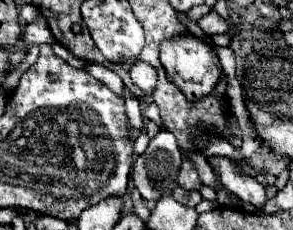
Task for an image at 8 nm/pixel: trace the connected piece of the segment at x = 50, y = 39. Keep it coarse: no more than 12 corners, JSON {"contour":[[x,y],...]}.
{"contour":[[46,21],[24,27],[26,41],[54,43],[54,35]]}

